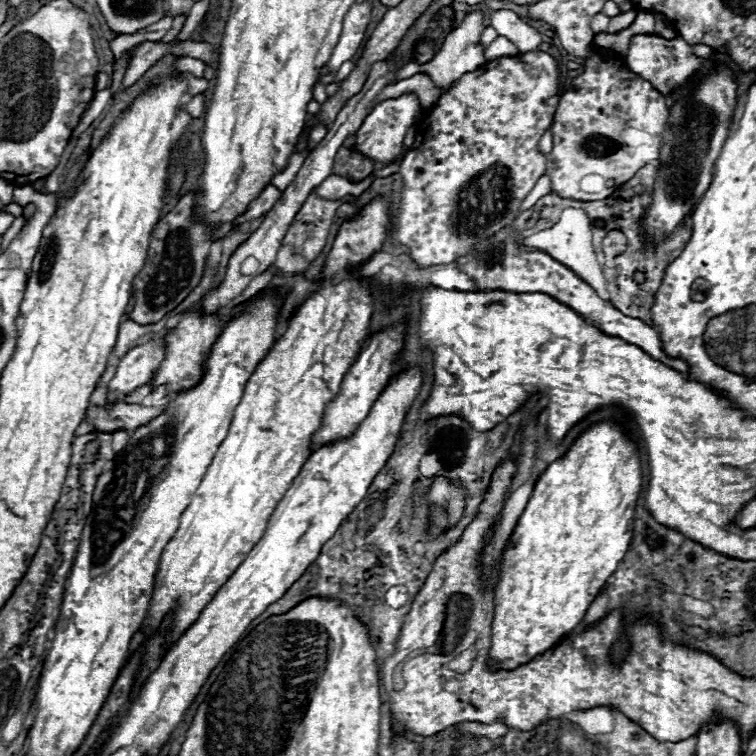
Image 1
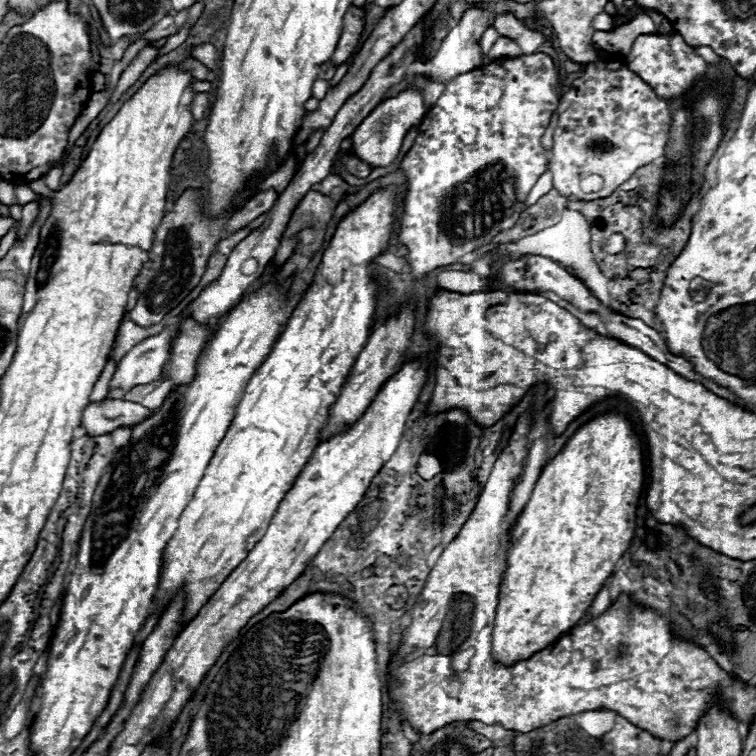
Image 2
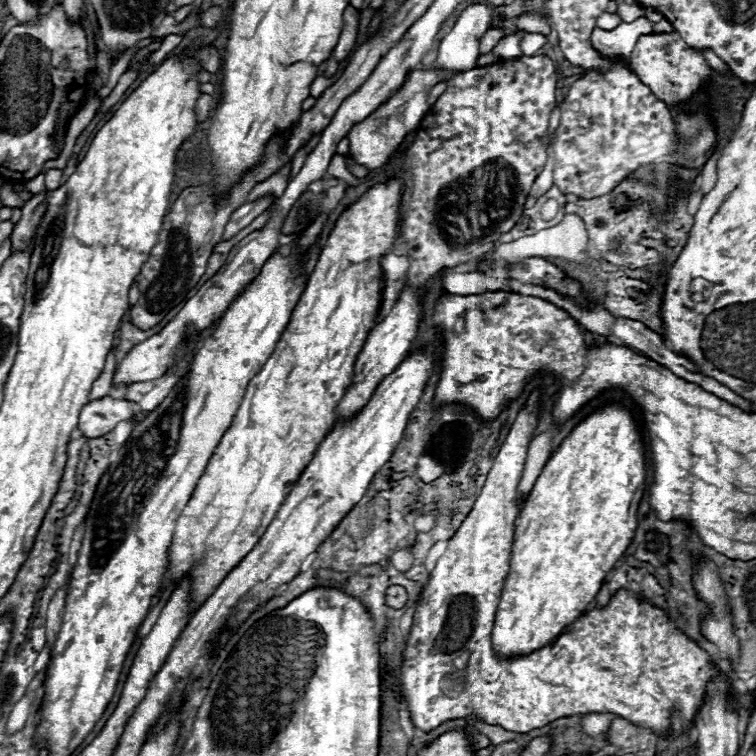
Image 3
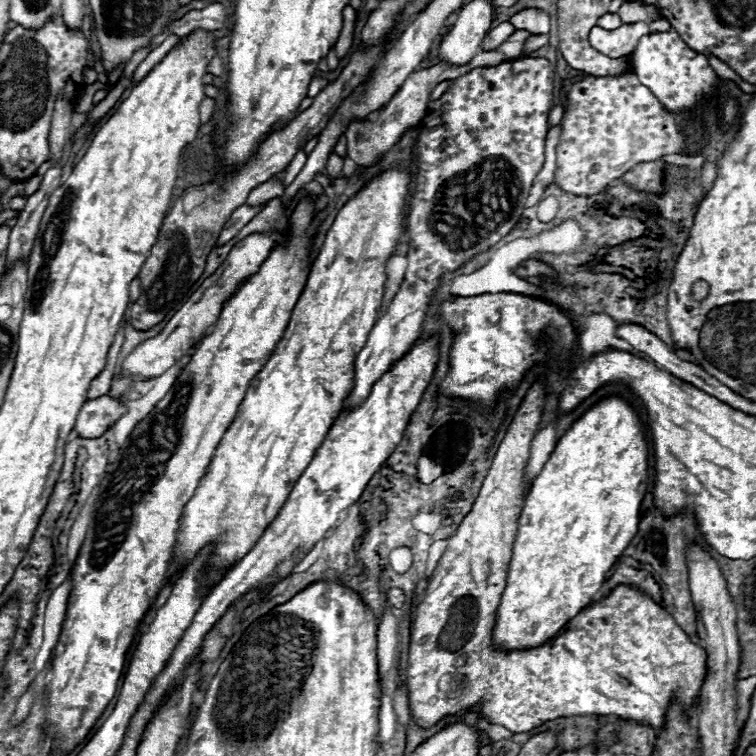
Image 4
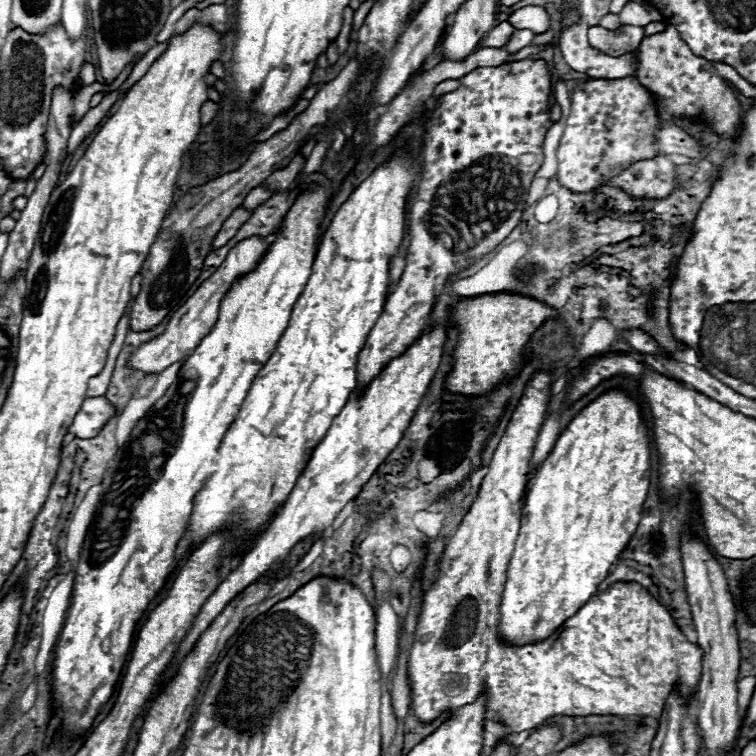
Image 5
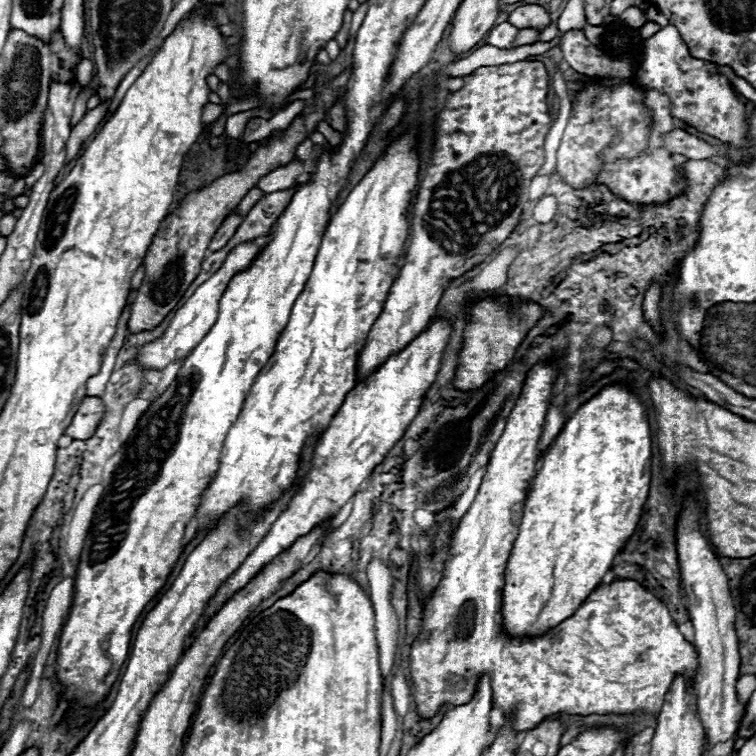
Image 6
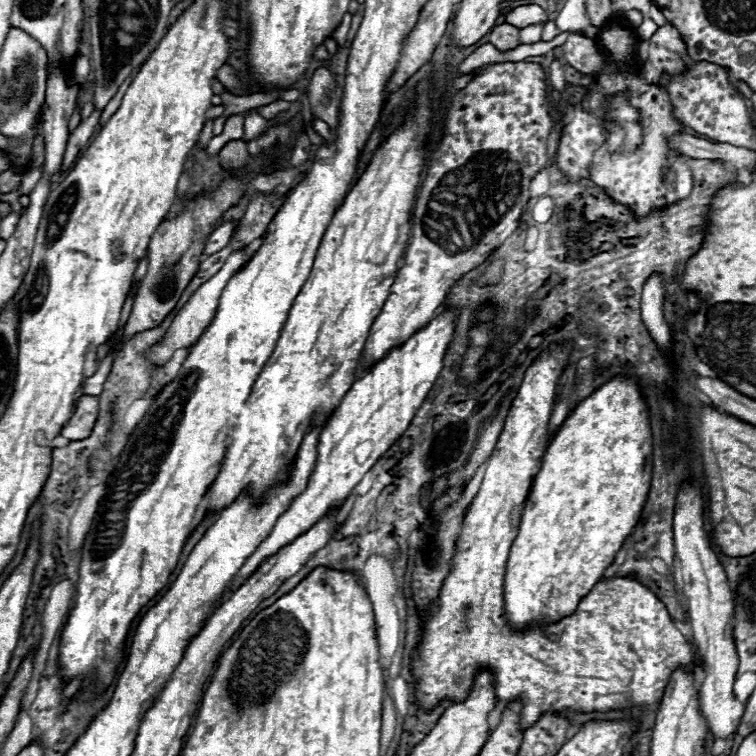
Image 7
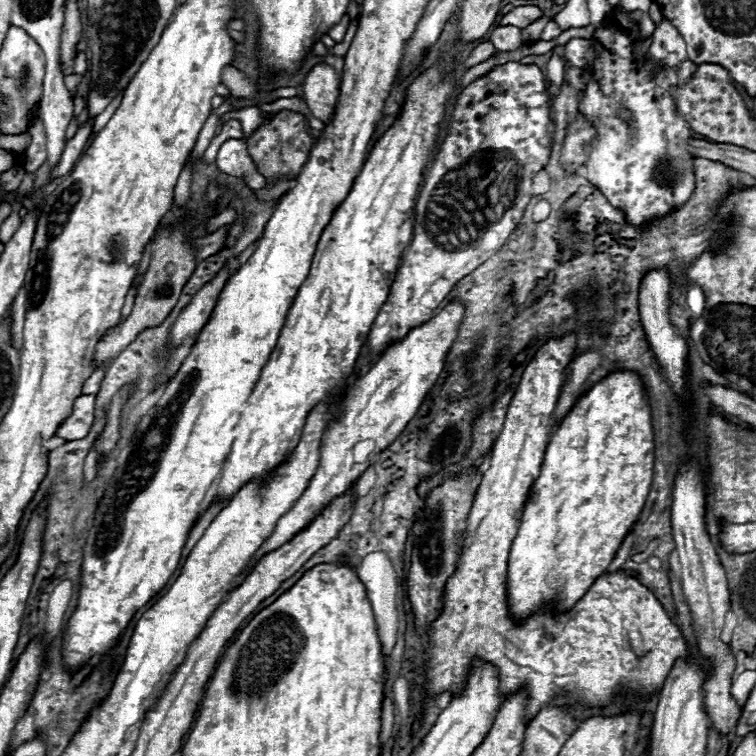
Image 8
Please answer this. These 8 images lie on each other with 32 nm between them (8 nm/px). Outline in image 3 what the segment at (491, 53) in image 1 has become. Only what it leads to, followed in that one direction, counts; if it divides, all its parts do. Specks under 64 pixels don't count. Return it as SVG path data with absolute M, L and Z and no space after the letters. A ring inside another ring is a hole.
M520 34L502 38L502 40L492 48L492 54L500 54L500 56L504 56L506 60L522 56L522 52L520 52Z

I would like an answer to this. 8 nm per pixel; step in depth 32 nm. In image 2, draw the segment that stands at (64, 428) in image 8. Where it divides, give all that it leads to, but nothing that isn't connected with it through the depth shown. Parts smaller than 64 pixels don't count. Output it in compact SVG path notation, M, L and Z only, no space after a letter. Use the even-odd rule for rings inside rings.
M106 398L102 404L88 404L82 414L82 426L90 436L100 436L116 430L118 426L134 428L136 424L150 418L156 410L144 408L134 402L110 400Z

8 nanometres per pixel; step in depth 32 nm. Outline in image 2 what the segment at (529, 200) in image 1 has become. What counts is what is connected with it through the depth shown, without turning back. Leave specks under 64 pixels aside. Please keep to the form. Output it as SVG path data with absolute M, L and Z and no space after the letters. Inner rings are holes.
M546 170L546 172L538 178L538 182L534 184L534 188L530 190L530 196L526 198L524 208L528 208L528 206L536 204L536 202L538 202L538 198L540 198L540 196L544 196L544 194L548 194L550 190L552 190L552 174Z

